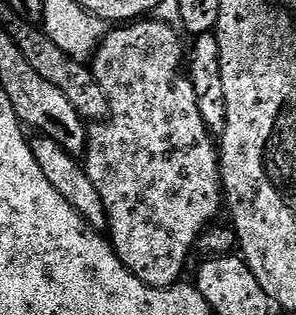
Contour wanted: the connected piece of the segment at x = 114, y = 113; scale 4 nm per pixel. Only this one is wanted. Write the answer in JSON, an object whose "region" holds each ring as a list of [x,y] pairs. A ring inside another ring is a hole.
{"region":[[[137,19],[113,29],[116,29],[113,33],[112,30],[105,32],[90,61],[92,74],[98,79],[102,91],[106,91],[108,96],[108,115],[103,121],[87,126],[88,147],[82,164],[90,175],[90,183],[94,183],[98,195],[102,195],[102,207],[106,207],[106,215],[108,216],[106,233],[111,240],[112,250],[118,255],[120,262],[135,277],[142,279],[142,283],[146,283],[155,289],[168,289],[183,278],[180,276],[184,273],[184,264],[189,264],[192,255],[192,244],[198,239],[200,232],[207,229],[219,218],[216,216],[219,215],[220,209],[222,213],[225,200],[224,186],[220,179],[218,141],[206,127],[206,123],[202,119],[202,111],[198,111],[198,97],[194,95],[192,80],[188,78],[186,72],[186,45],[180,42],[180,37],[176,34],[177,30],[159,19]]]}

